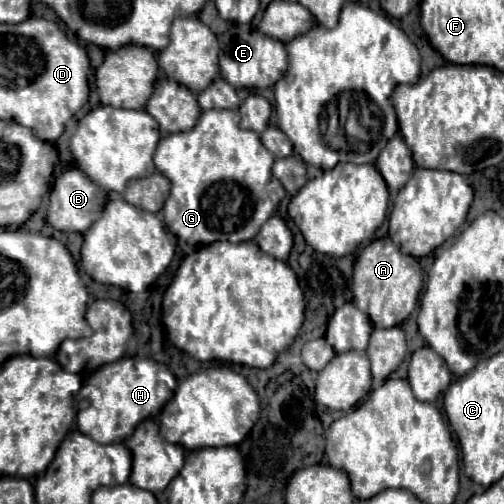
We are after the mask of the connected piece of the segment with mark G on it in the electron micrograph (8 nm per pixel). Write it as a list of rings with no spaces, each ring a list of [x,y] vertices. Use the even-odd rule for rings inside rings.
[[[204,110],[202,116],[200,116],[200,120],[198,120],[198,124],[192,130],[170,134],[170,136],[166,136],[166,138],[162,138],[158,142],[158,148],[156,148],[156,154],[154,154],[154,164],[156,164],[158,172],[162,172],[170,180],[170,184],[172,184],[170,186],[170,196],[168,196],[164,208],[162,208],[162,218],[164,218],[166,228],[174,236],[178,236],[180,240],[184,240],[188,244],[212,244],[212,242],[218,242],[218,240],[228,240],[228,242],[246,242],[246,240],[252,240],[258,234],[260,226],[276,212],[280,200],[286,196],[282,184],[272,175],[274,156],[262,146],[260,136],[256,132],[252,132],[252,130],[240,130],[238,124],[240,124],[240,112],[238,110]]]

